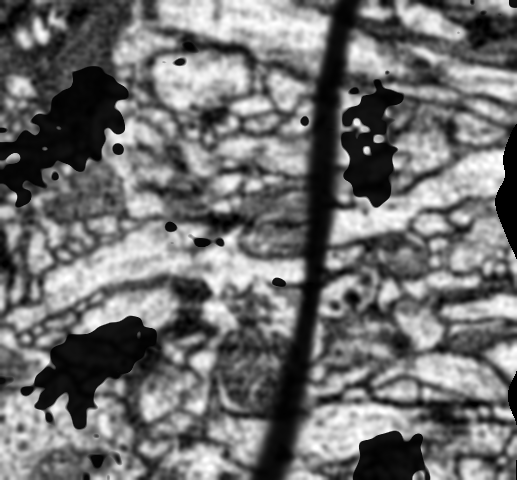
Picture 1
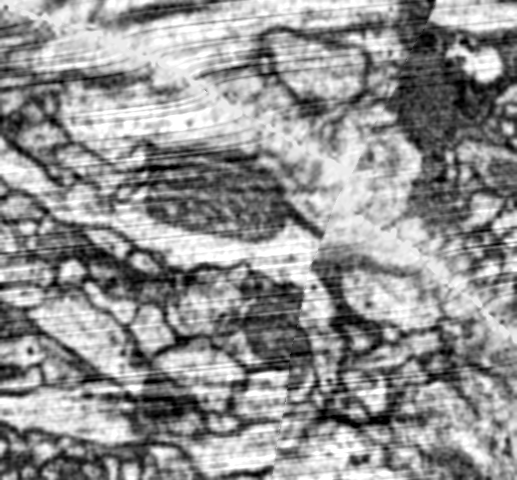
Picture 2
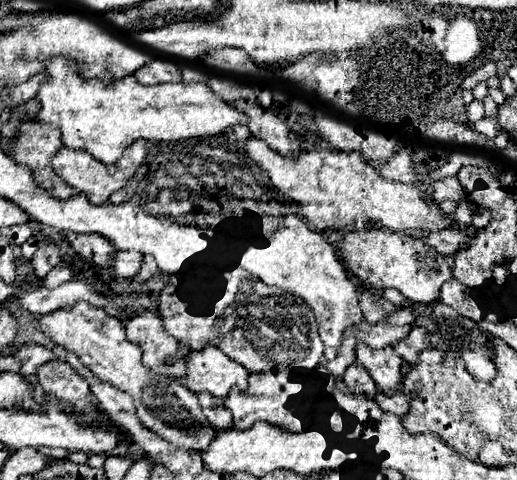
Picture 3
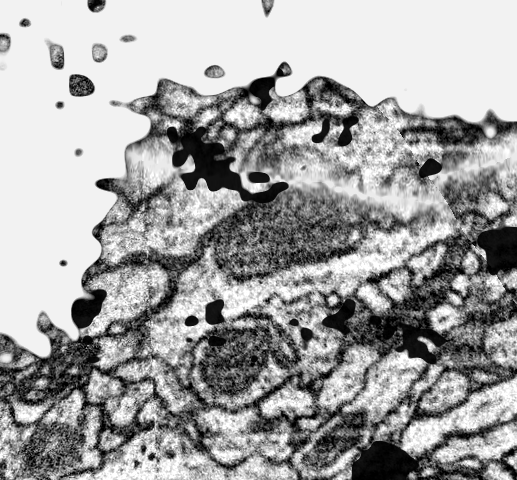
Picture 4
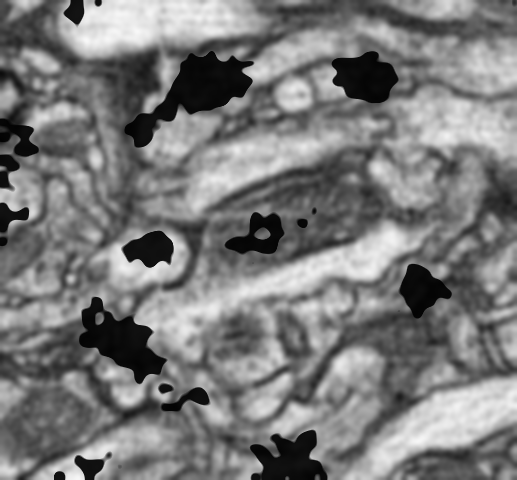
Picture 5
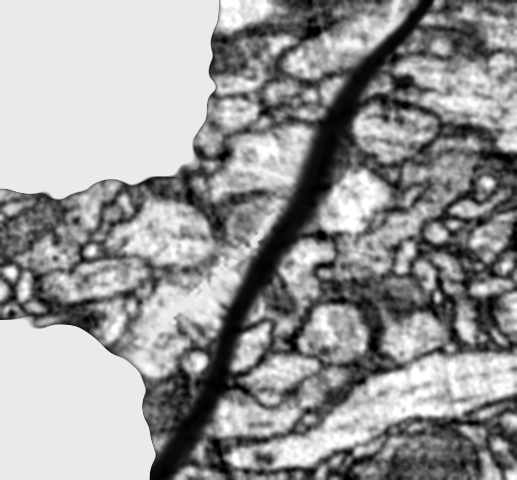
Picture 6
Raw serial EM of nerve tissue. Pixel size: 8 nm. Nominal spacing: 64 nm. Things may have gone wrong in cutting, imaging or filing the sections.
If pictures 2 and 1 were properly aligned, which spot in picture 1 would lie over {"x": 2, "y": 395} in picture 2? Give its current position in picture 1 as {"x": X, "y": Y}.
{"x": 458, "y": 414}

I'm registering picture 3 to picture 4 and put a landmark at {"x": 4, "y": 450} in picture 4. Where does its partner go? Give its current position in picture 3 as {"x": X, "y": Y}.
{"x": 510, "y": 409}

